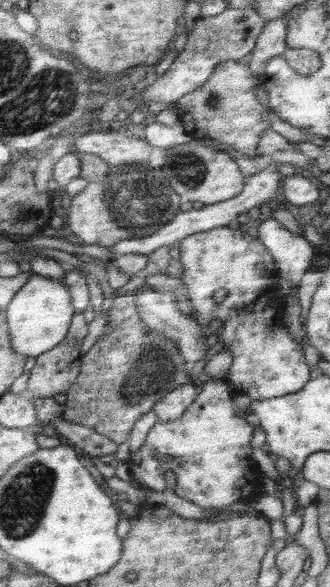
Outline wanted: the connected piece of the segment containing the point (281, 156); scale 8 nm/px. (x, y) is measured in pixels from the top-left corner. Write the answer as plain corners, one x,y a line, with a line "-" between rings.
267,127
260,138
257,149
258,154
269,157
274,162
290,163
290,165
308,169
309,156
302,154
297,145
289,143
271,127

